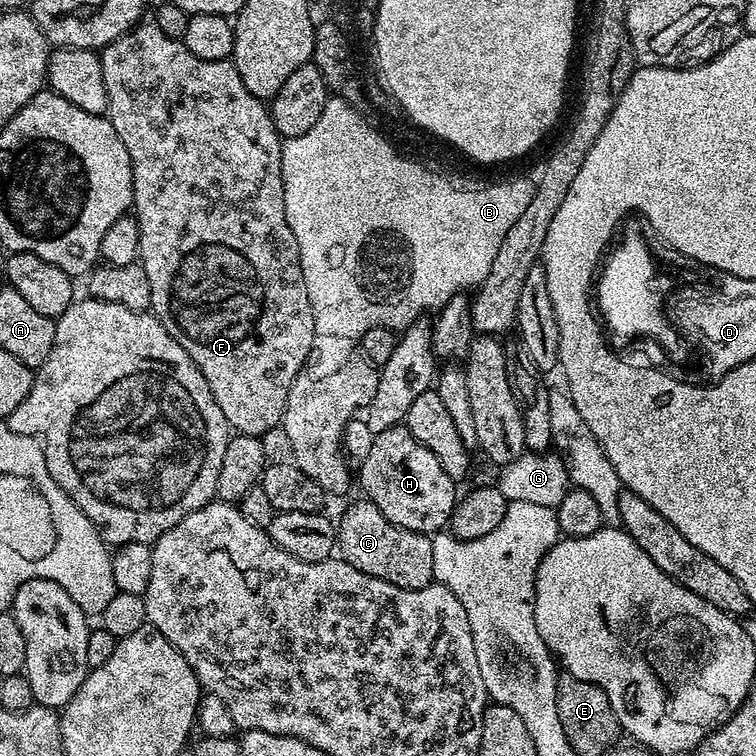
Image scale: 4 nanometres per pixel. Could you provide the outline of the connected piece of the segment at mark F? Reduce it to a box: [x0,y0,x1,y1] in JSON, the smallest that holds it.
[98,22,318,437]

